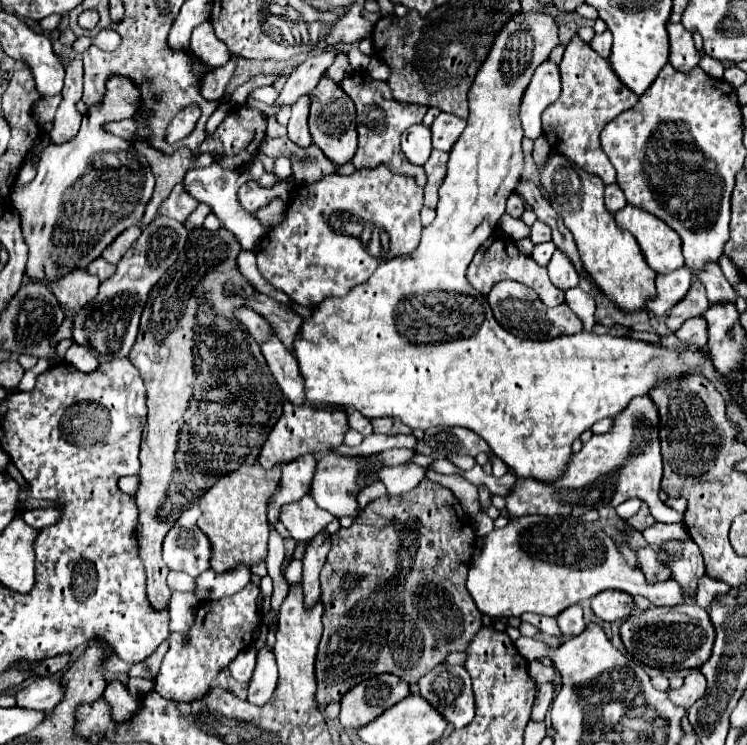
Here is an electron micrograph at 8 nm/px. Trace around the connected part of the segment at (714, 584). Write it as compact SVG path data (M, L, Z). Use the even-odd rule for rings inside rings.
M704 575L700 581L698 581L698 595L696 595L696 605L704 607L704 609L710 609L712 601L722 595L722 593L728 593L730 587L722 581L716 581L716 579L710 579L708 575Z

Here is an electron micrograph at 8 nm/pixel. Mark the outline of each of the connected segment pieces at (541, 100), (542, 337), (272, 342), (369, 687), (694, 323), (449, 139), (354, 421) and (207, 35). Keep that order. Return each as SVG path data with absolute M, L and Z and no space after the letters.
M544 61L536 71L534 77L522 97L520 105L520 119L524 135L530 139L538 139L542 135L540 115L542 111L560 97L560 73L558 65L552 61Z
M500 281L500 283L496 283L492 287L492 291L488 293L488 303L490 303L492 311L494 311L496 321L504 329L508 329L512 335L516 335L520 339L546 341L546 339L554 339L554 337L560 337L560 335L570 335L570 333L582 331L580 317L574 315L574 311L566 303L550 309L538 299L536 291L530 291L528 287L522 287L516 281Z
M272 335L266 343L262 343L260 349L282 393L286 395L286 399L294 405L302 405L304 403L304 379L298 371L296 357L282 345L282 341L276 335Z
M382 673L364 679L342 697L340 723L352 729L364 727L366 723L382 715L388 707L402 701L406 695L410 695L408 683L398 679L396 675Z
M694 317L688 319L678 331L676 337L682 343L688 343L690 347L706 347L706 319L704 317Z
M440 113L436 121L432 123L432 145L440 151L450 151L458 137L462 135L466 127L466 121L452 115L452 113Z
M352 411L352 413L350 413L348 423L350 423L350 427L352 427L352 429L360 431L362 435L372 435L372 433L374 433L372 423L370 423L370 421L368 421L364 415L358 415L358 411Z
M206 21L194 29L192 39L190 39L190 49L204 63L218 63L218 67L222 67L230 59L230 51L226 47L226 43L216 39L214 27L210 21Z

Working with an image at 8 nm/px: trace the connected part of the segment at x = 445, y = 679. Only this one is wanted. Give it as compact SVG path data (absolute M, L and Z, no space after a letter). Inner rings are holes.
M436 665L420 681L420 695L448 721L454 729L468 725L474 719L474 695L470 675L462 665ZM446 697L452 697L446 703Z

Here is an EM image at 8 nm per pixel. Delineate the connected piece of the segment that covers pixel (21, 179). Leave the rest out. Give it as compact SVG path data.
M22 165L20 171L18 171L16 181L18 181L18 185L26 185L34 179L34 175L36 175L36 165Z

